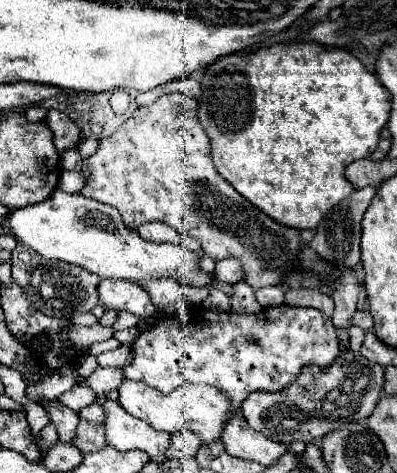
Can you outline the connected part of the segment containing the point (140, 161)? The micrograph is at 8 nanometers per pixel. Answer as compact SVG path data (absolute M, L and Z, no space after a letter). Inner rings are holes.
M171 93L159 97L153 105L139 107L133 117L123 123L111 137L99 141L99 147L91 157L83 159L79 151L67 149L61 155L61 165L67 171L81 171L87 177L81 195L115 207L129 231L137 233L137 227L141 227L143 223L161 221L175 227L179 233L197 239L207 257L217 255L219 261L227 259L229 253L241 255L239 259L247 265L245 269L249 273L245 281L253 287L253 291L267 285L283 285L285 279L295 273L301 249L299 229L271 221L269 215L255 209L243 195L233 189L233 185L229 185L229 181L217 175L217 169L209 155L209 137L197 121L197 101L189 95ZM147 119L153 119L153 131L147 131Z

